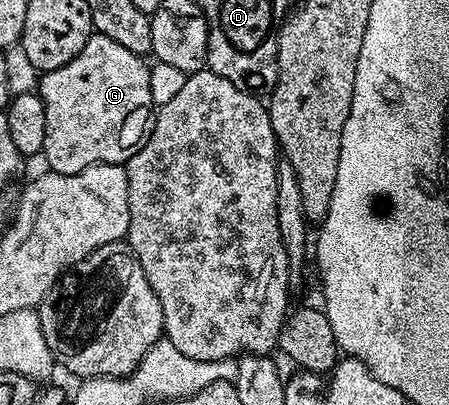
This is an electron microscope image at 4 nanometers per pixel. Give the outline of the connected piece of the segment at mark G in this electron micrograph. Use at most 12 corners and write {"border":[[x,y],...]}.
{"border":[[93,34],[43,73],[42,160],[122,164],[154,119],[149,65]]}

